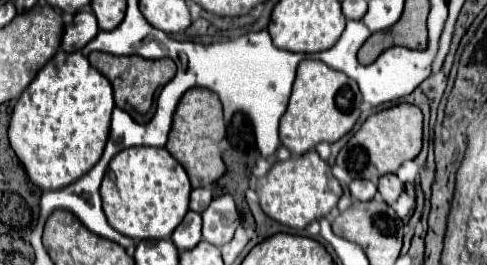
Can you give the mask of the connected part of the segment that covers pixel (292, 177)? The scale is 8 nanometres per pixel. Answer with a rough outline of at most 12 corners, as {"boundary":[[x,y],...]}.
{"boundary":[[308,150],[256,182],[260,208],[302,230],[342,196]]}

